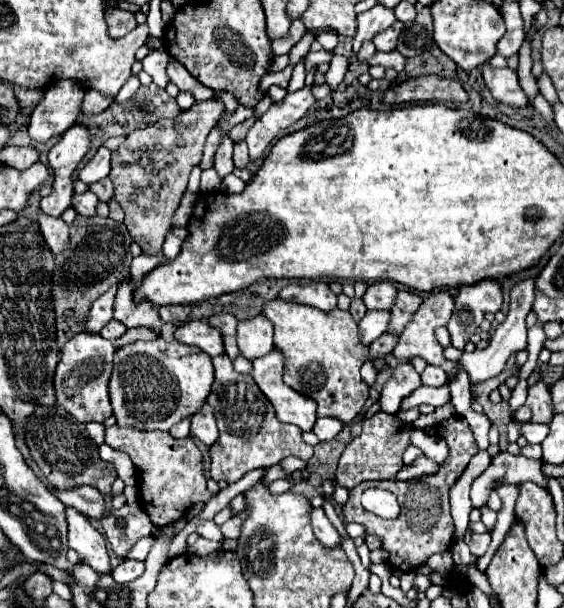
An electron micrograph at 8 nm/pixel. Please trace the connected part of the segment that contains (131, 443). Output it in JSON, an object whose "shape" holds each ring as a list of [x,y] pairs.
{"shape":[[[115,424],[105,429],[105,443],[131,456],[137,468],[141,506],[155,526],[181,520],[195,502],[209,502],[215,496],[207,490],[201,452],[191,438],[175,440],[167,431],[141,431]]]}

